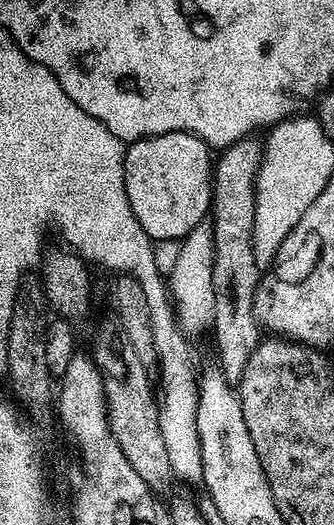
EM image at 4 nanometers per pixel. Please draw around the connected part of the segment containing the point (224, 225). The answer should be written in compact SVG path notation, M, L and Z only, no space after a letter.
M256 136L244 137L233 145L220 150L213 167L213 204L211 206L211 228L213 231L213 286L215 287L215 315L211 326L213 341L217 344L217 357L221 373L230 383L240 382L247 367L247 359L263 339L263 329L257 320L253 297L257 294L263 276L262 266L255 259L253 232L255 231L255 203L257 202L257 172L265 146Z

